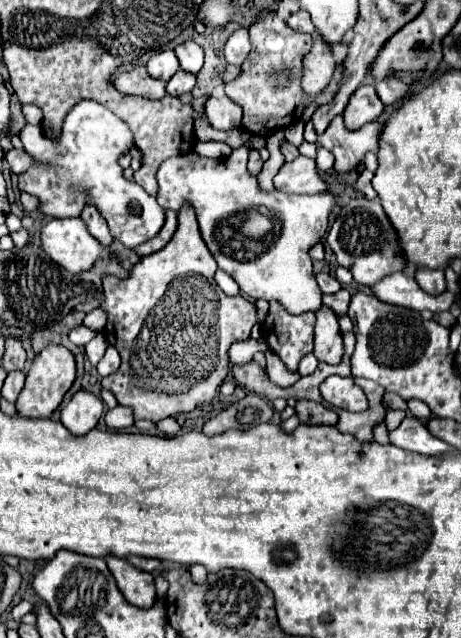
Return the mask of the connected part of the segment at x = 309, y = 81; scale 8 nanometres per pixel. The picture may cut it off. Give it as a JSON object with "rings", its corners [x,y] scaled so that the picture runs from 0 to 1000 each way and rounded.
{"rings":[[[683,53],[683,66],[657,97],[657,144],[670,150],[688,150],[714,132],[718,116],[731,100],[742,99],[753,86],[753,61],[725,75],[714,75],[692,53]]]}

